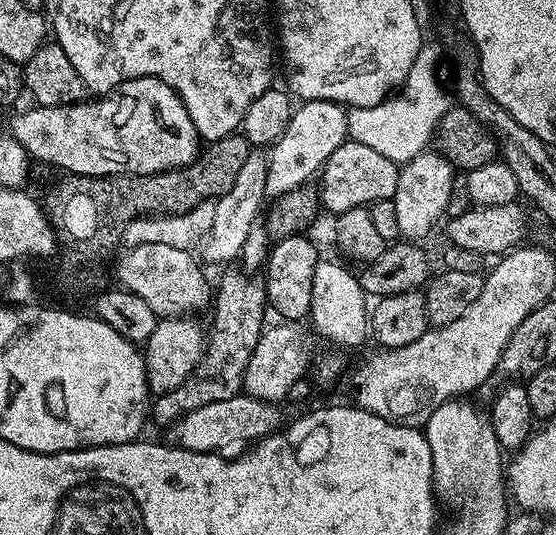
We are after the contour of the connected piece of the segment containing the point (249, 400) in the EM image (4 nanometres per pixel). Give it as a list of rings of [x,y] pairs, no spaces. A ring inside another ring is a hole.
[[[245,394],[228,398],[227,401],[211,402],[206,405],[206,420],[186,420],[182,416],[170,425],[169,443],[173,447],[193,452],[212,452],[227,458],[241,456],[283,427],[284,420],[278,417],[274,408],[277,407],[273,403]]]

